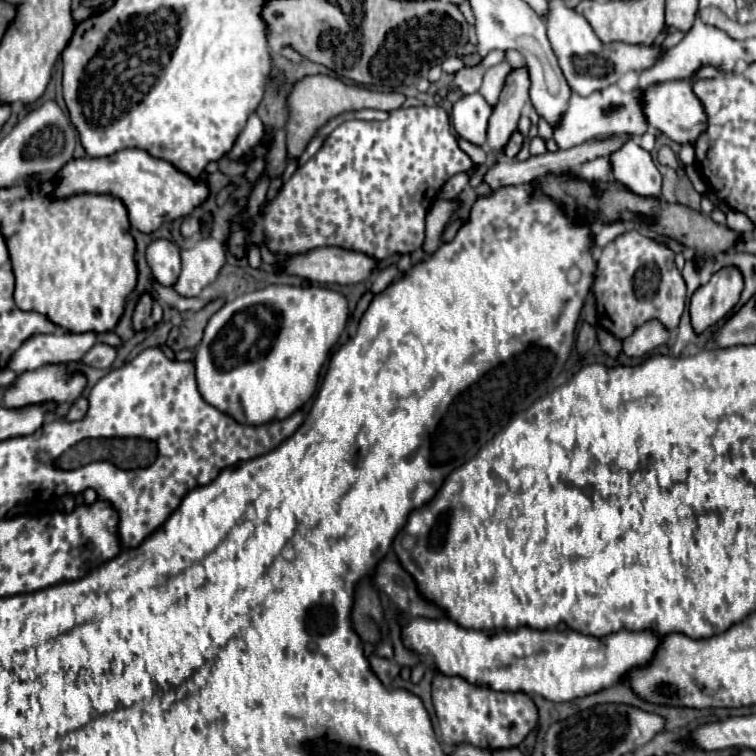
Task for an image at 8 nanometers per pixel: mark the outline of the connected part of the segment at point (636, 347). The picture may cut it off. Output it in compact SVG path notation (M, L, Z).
M650 320L646 324L642 324L630 338L624 340L624 352L628 356L644 356L646 352L666 344L670 340L670 330L658 322L658 320Z

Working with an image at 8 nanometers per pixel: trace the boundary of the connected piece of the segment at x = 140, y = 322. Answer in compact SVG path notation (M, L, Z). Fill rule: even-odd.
M144 294L140 296L138 300L138 306L134 310L134 316L132 316L132 326L136 332L142 332L154 324L158 324L162 318L162 306L150 296L150 294Z

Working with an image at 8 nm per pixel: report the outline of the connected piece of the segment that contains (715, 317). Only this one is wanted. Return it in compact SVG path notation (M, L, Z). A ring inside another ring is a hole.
M724 266L710 278L708 284L700 286L690 302L690 318L694 330L704 332L708 326L722 320L740 300L742 286L742 272L734 266Z

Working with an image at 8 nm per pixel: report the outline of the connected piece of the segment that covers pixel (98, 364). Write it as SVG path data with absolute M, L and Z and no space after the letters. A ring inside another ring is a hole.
M102 342L94 344L90 348L90 352L86 354L86 358L82 358L84 364L94 366L94 368L110 368L114 364L114 360L116 360L116 348L102 344Z

